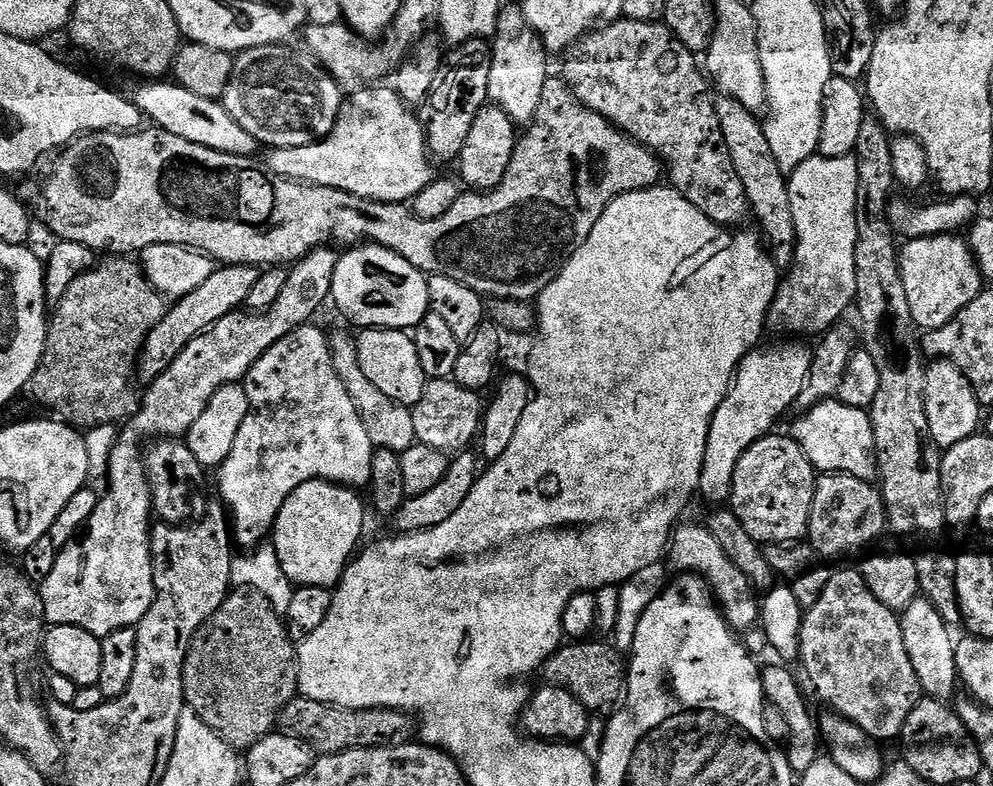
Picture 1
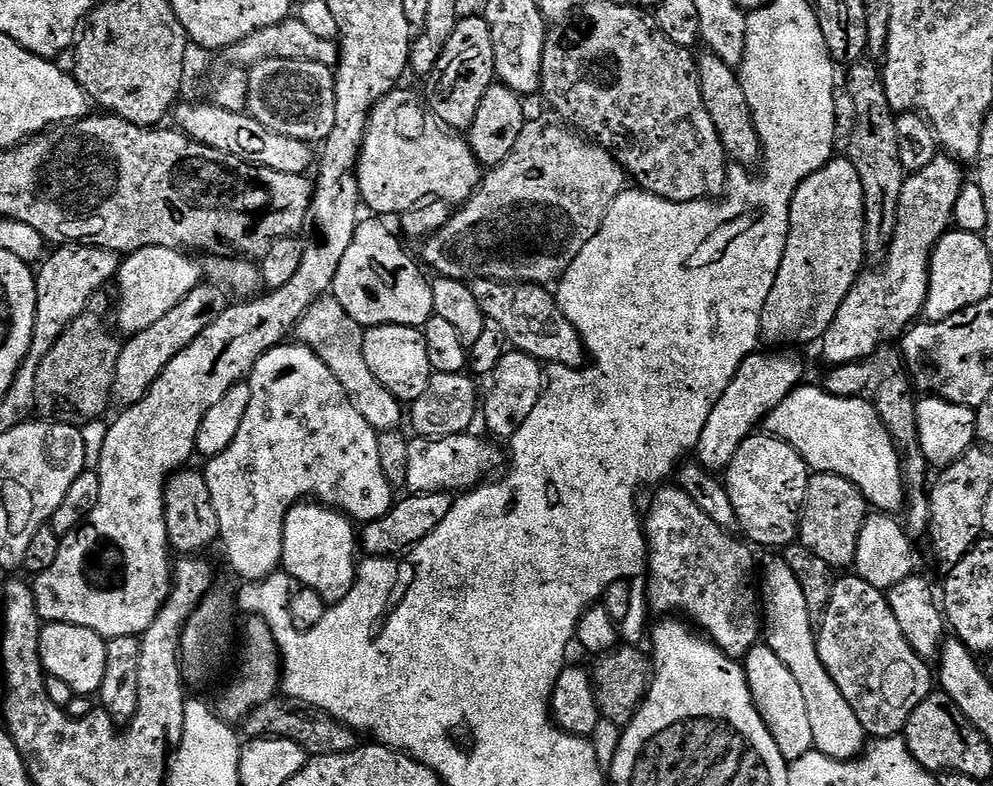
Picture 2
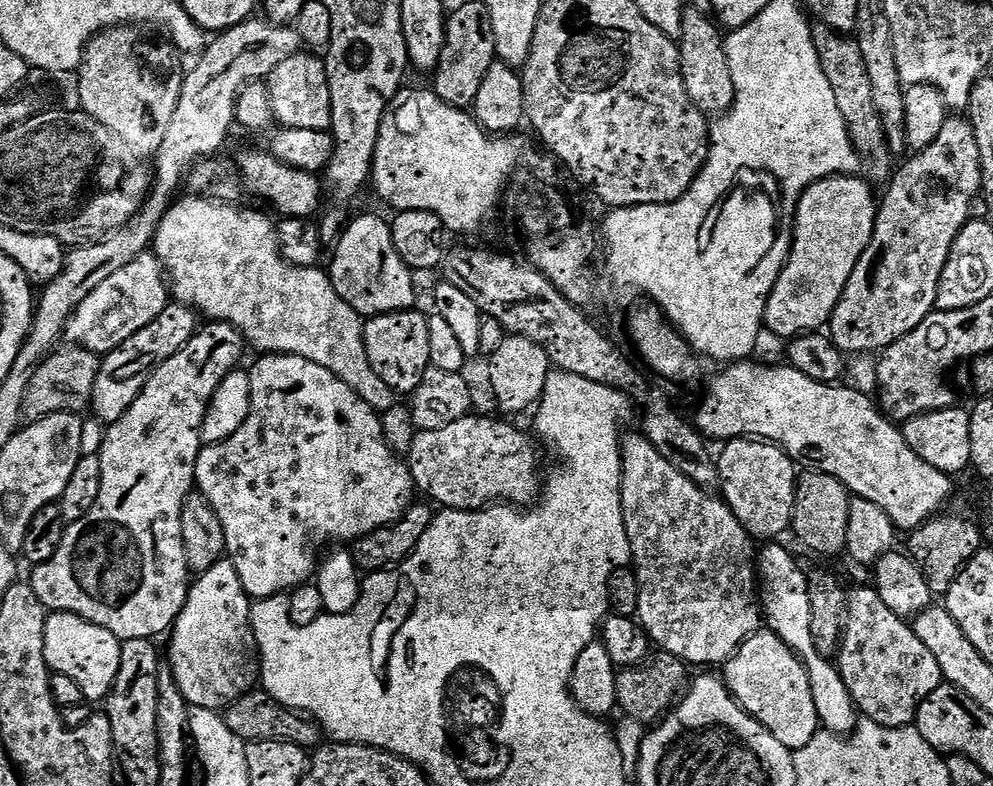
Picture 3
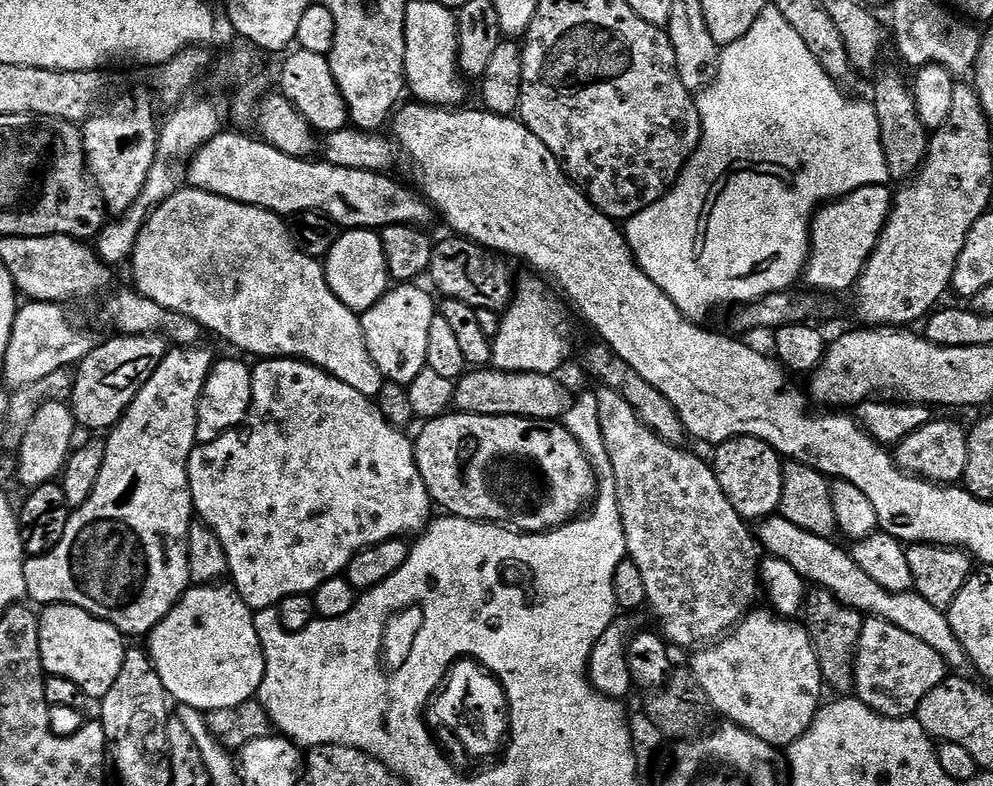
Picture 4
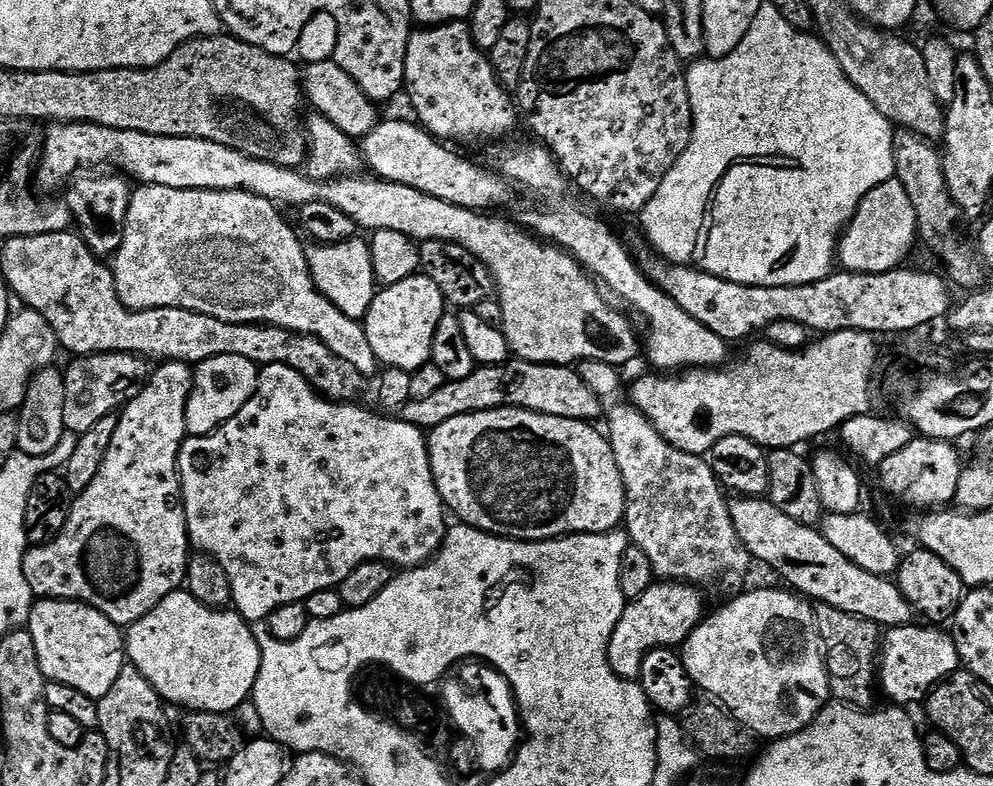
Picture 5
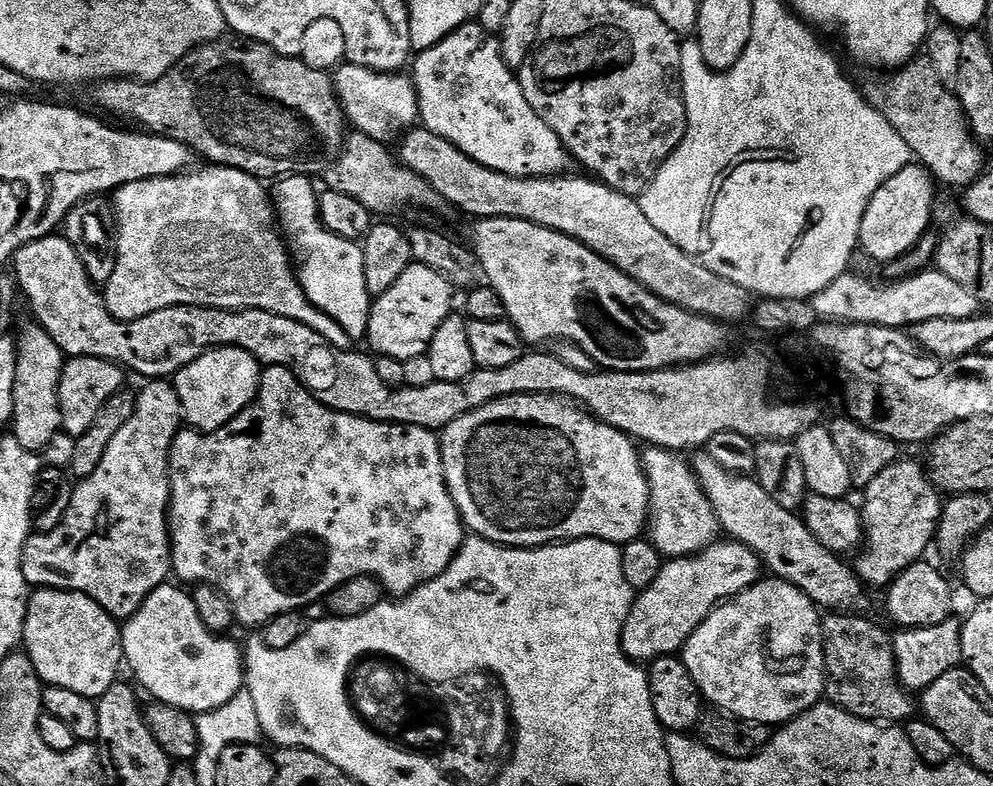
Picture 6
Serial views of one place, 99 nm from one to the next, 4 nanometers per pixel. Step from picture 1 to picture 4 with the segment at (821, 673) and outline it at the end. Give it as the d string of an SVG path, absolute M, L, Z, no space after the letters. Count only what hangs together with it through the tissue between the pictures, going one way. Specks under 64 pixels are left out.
M868 618L860 625L860 641L854 653L854 692L867 708L879 716L903 720L915 713L916 707L946 678L944 659L922 638L898 630L890 622Z

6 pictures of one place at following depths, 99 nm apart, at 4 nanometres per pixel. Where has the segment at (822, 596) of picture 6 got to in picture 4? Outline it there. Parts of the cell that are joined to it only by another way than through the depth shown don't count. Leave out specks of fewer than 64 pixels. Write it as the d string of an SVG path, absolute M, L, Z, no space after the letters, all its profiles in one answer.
M782 515L769 516L767 520L761 520L758 524L758 543L769 557L776 557L788 562L801 575L801 578L809 585L824 588L838 602L842 602L848 608L868 618L879 618L898 626L906 634L914 634L914 638L922 638L926 646L938 650L938 654L944 659L945 665L952 670L964 670L969 667L968 655L958 642L954 630L948 621L947 611L936 606L930 606L926 598L922 598L915 592L887 592L870 578L870 574L862 571L862 566L854 562L851 551L842 549L836 542L826 538L818 538L818 534L810 534L794 522L790 522Z

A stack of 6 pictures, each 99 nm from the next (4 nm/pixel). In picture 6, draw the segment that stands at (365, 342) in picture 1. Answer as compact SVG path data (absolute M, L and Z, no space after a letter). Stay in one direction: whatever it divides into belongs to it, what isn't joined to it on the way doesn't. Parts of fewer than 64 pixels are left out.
M412 263L386 290L386 294L375 297L372 312L368 316L367 343L372 343L373 353L389 356L395 360L409 360L427 353L434 334L438 334L438 326L453 315L452 308L453 285L449 284L442 274L430 270L430 266Z

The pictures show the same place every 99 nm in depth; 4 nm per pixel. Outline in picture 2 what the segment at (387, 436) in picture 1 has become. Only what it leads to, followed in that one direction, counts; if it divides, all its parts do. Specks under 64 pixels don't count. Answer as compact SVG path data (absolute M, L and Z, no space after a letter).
M331 295L321 296L316 300L294 329L295 339L314 350L314 354L318 354L322 362L326 362L330 374L338 378L342 390L346 390L362 418L366 418L366 422L370 422L377 433L390 432L401 427L402 401L394 398L394 394L390 394L390 390L386 390L386 386L382 386L382 382L378 382L378 378L370 374L370 366L366 366L366 354L362 354L364 333L362 325L354 322L354 318L350 318L350 314L346 314L346 310L342 310L340 303Z

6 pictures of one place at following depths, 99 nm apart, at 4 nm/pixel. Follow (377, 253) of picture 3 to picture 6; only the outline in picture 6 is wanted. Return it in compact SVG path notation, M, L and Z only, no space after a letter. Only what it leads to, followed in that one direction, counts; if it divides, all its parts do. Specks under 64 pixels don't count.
M285 176L275 181L270 192L270 199L274 205L274 211L278 221L278 227L284 237L284 243L292 258L296 279L299 280L306 298L315 308L322 310L346 334L353 342L360 342L368 334L368 316L372 312L373 297L366 290L366 274L364 273L364 249L357 241L338 238L320 221L320 201L317 189L312 189L313 181L306 176Z

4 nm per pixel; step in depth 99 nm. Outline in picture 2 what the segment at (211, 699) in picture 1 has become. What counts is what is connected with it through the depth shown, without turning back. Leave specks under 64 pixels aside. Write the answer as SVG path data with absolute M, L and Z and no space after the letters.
M249 615L244 624L244 641L240 644L240 665L236 668L236 677L228 684L228 689L214 704L214 711L222 720L242 722L262 702L277 699L282 688L282 661L280 651L272 641L272 631L268 629L265 617Z

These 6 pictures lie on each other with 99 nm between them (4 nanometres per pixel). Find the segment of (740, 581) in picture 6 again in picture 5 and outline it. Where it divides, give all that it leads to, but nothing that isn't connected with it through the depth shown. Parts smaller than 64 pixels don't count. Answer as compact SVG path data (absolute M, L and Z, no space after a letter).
M657 582L646 590L646 594L642 594L642 598L627 601L622 618L618 618L618 626L614 626L614 634L610 634L608 661L614 674L623 680L639 681L642 658L647 652L683 645L684 639L706 615L700 592L701 589L693 584Z

